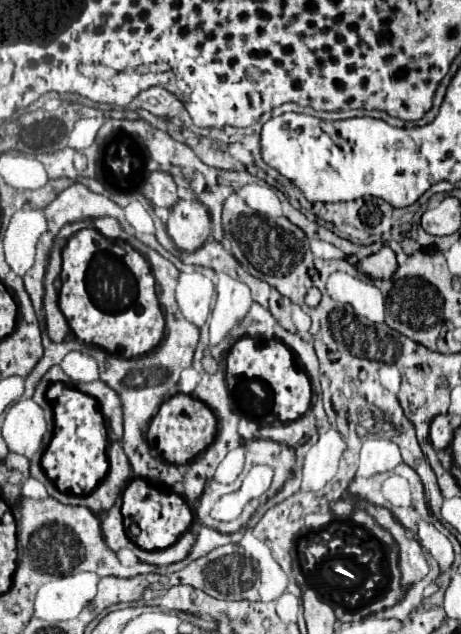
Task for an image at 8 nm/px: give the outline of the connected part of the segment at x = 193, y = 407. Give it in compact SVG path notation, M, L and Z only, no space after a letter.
M176 393L168 401L164 401L148 429L148 441L162 451L162 457L168 463L174 465L184 465L192 461L214 441L214 435L216 435L216 415L210 411L206 403L184 393Z

